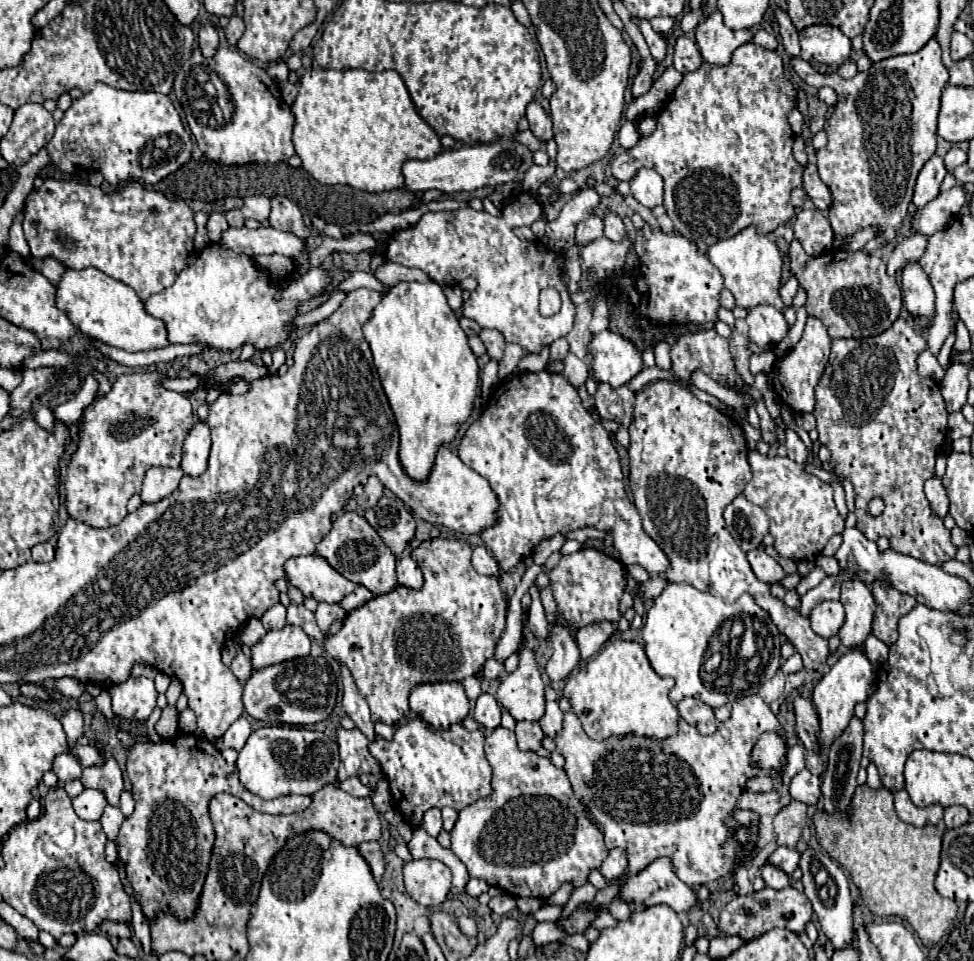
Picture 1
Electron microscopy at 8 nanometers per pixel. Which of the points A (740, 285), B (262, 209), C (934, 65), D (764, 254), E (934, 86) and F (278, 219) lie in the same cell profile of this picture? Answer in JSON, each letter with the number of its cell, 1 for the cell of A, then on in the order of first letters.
{"A":1,"B":2,"C":3,"D":1,"E":3,"F":4}

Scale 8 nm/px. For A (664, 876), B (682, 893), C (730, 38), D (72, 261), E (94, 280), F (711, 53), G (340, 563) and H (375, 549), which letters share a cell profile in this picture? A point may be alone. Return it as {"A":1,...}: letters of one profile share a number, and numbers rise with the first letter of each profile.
{"A":1,"B":1,"C":2,"D":3,"E":4,"F":2,"G":5,"H":5}

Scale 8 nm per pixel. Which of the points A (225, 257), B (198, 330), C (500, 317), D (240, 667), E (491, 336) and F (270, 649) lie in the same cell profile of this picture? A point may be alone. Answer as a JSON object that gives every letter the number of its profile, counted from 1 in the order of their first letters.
{"A":1,"B":1,"C":2,"D":3,"E":4,"F":5}

